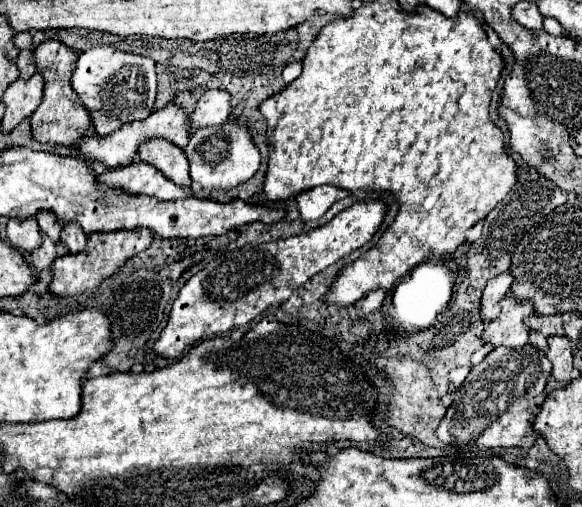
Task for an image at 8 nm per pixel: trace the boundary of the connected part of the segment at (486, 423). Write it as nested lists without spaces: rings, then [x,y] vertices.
[[[524,344],[524,348],[494,348],[470,370],[464,384],[454,392],[454,402],[448,406],[446,416],[438,426],[438,438],[452,446],[534,446],[536,436],[532,418],[538,412],[536,396],[544,392],[550,372],[550,360],[532,344]]]

